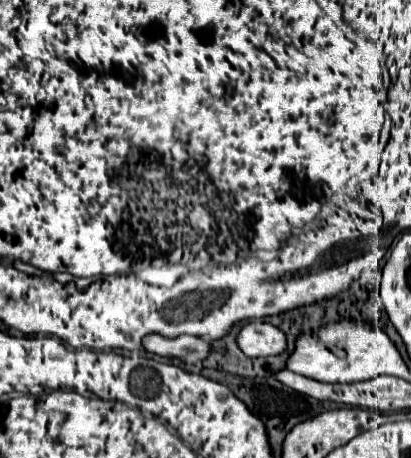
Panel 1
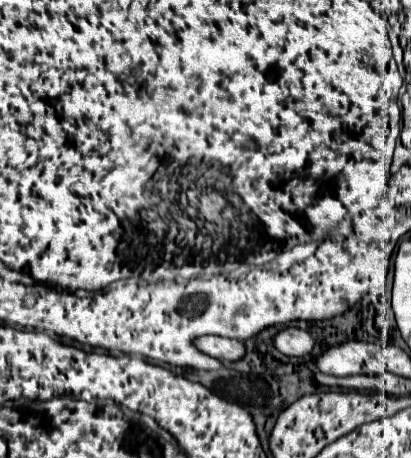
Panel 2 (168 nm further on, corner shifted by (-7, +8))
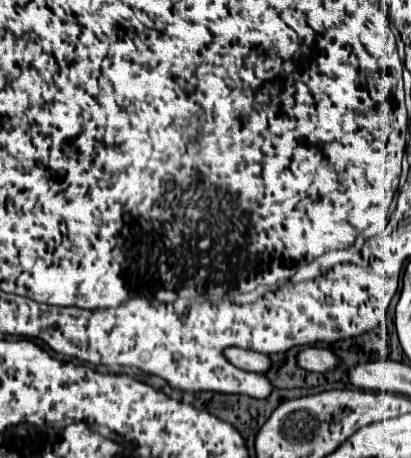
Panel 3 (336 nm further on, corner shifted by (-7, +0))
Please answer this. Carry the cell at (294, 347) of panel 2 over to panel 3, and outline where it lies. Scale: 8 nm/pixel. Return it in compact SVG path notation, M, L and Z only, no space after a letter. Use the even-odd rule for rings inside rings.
M310 346L310 348L302 348L298 352L296 362L298 362L300 368L304 368L308 372L326 372L326 370L332 370L338 364L338 358L326 348Z

